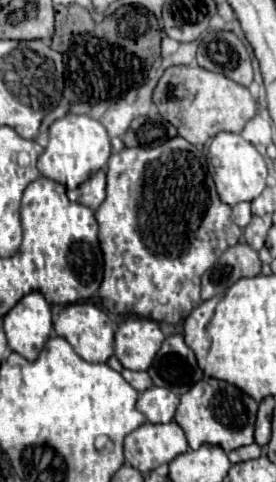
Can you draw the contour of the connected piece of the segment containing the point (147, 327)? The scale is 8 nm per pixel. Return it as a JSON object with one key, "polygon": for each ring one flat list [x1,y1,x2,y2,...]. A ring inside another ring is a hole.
{"polygon":[[130,317,116,331,114,355,126,369,146,371,162,341,164,333,156,321]]}

